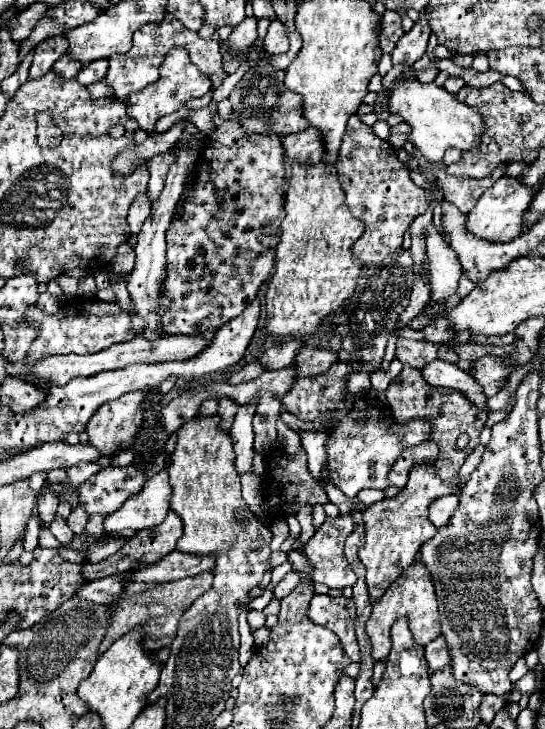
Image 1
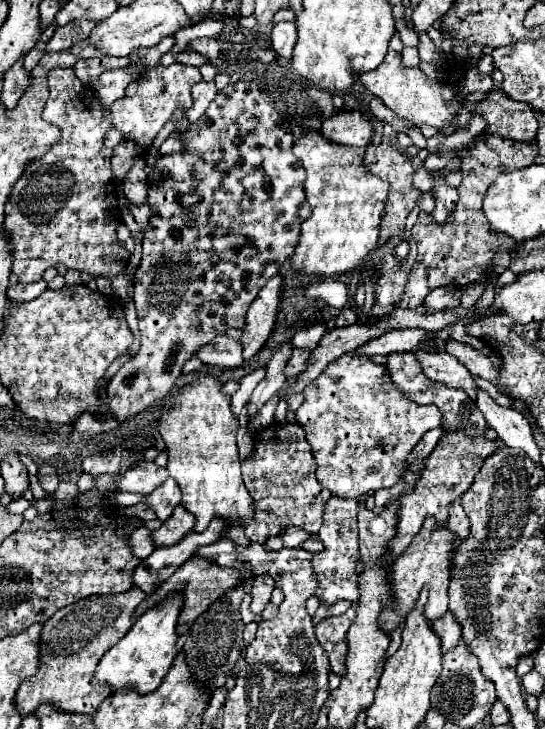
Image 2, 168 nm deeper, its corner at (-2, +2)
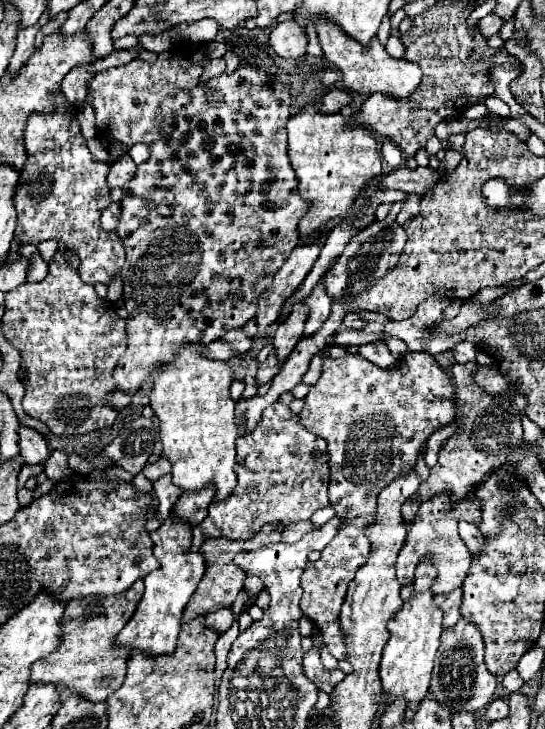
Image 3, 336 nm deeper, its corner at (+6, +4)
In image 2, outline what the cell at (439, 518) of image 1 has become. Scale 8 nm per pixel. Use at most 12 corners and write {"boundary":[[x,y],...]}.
{"boundary":[[459,500],[451,504],[447,526],[469,538],[469,518]]}

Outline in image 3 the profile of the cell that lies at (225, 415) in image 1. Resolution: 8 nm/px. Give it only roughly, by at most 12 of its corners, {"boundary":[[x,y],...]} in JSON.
{"boundary":[[275,350],[257,368],[257,386],[263,386],[279,374]]}

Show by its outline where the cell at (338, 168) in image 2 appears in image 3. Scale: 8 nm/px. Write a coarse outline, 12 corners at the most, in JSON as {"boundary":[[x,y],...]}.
{"boundary":[[321,114],[287,122],[299,236],[347,218],[383,174],[373,134]]}

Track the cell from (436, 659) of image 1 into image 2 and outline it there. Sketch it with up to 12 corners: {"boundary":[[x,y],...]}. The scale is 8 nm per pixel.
{"boundary":[[451,612],[433,622],[441,650],[455,648],[461,638],[459,622]]}

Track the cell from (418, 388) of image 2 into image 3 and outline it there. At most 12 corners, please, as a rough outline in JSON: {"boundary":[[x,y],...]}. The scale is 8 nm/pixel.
{"boundary":[[383,342],[359,346],[359,354],[379,368],[397,368]]}

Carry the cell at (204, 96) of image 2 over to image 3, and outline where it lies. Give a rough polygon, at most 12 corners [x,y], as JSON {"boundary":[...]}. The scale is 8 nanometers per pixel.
{"boundary":[[209,60],[199,82],[207,82],[211,78],[223,74],[225,60]]}

